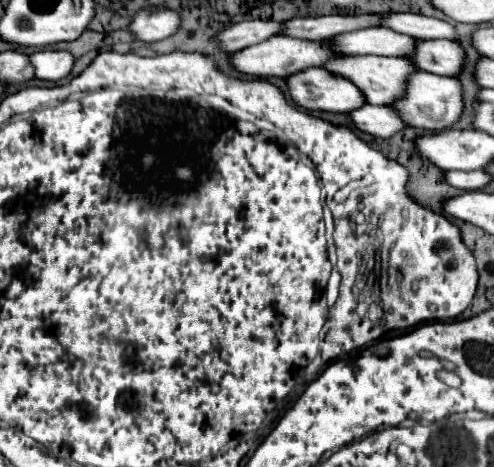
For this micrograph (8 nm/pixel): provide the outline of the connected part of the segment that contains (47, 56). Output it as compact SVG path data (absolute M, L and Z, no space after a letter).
M38 51L30 55L30 63L34 67L34 77L40 81L60 81L64 79L72 65L74 57L66 51Z

